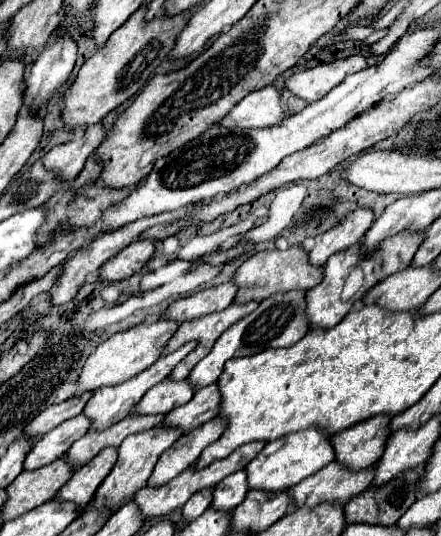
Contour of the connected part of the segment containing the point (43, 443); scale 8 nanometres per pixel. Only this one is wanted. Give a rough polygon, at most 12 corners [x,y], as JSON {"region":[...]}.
{"region":[[78,414],[36,440],[24,470],[62,458],[88,432]]}

